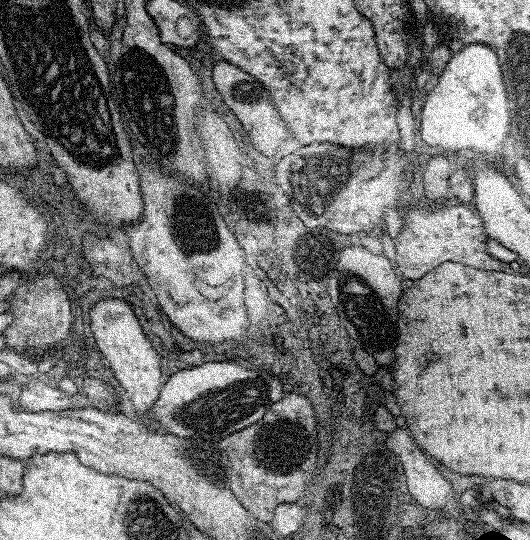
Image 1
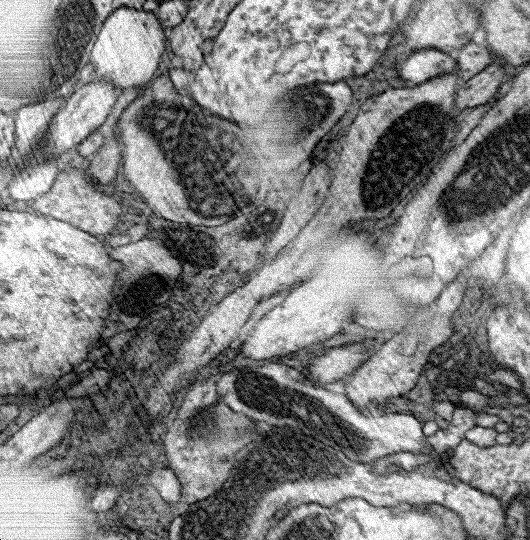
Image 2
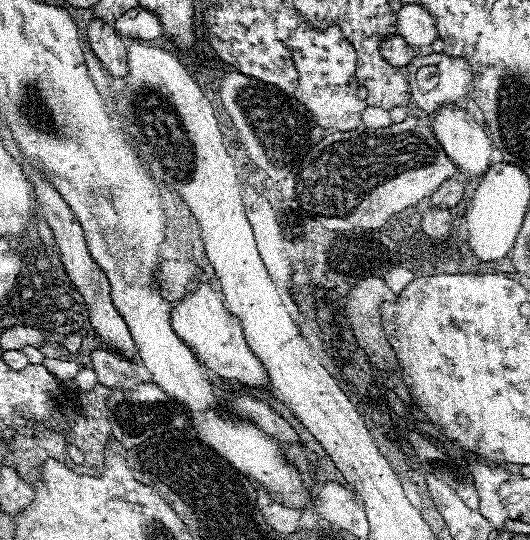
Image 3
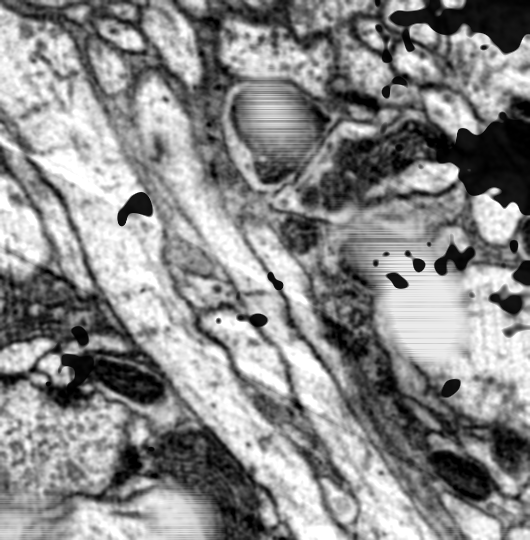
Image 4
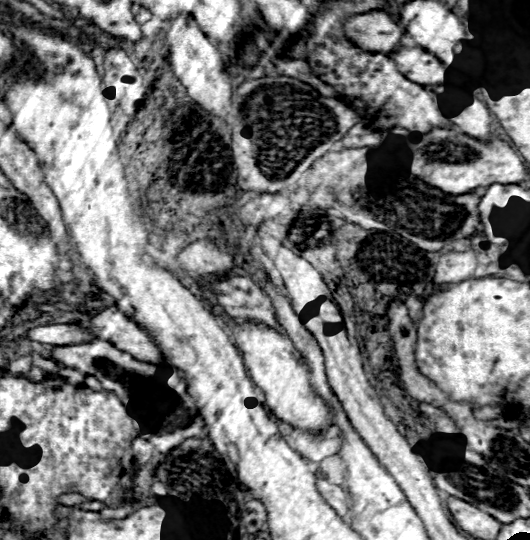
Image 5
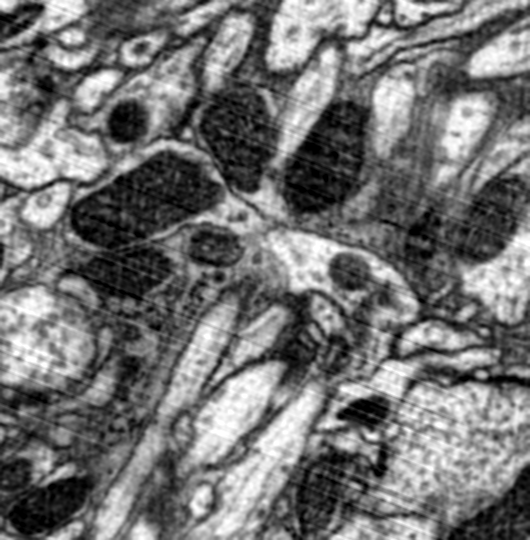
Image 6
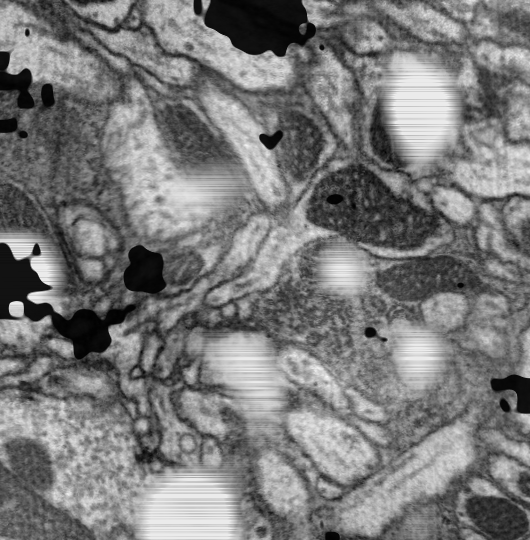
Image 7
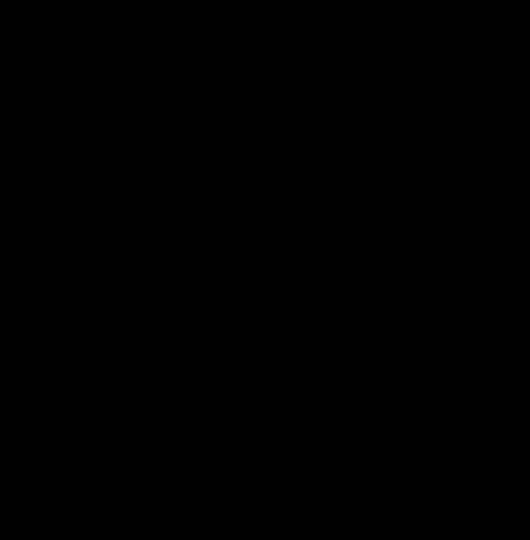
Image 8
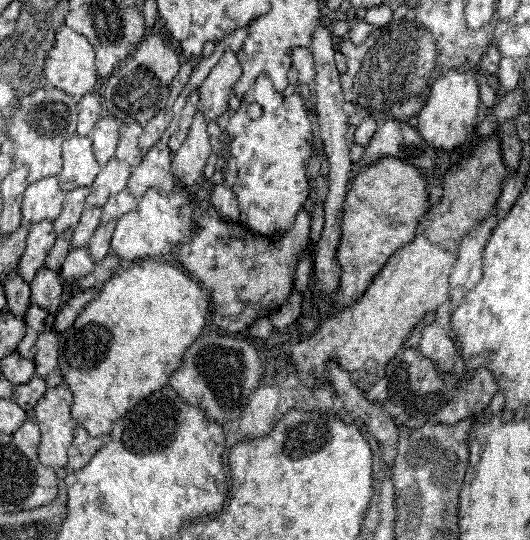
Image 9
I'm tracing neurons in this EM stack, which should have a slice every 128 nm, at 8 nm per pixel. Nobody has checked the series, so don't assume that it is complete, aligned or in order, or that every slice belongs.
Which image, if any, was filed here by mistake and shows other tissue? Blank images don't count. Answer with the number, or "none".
9

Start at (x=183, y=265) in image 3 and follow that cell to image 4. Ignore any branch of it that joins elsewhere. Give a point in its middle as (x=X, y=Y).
(x=205, y=293)

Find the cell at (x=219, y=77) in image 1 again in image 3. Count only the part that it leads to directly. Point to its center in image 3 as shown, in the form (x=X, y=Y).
(x=275, y=130)

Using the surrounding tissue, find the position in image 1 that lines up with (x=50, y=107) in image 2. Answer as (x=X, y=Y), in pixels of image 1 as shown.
(x=513, y=175)

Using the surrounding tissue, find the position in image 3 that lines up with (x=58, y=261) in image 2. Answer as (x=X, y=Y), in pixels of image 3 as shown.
(x=443, y=322)

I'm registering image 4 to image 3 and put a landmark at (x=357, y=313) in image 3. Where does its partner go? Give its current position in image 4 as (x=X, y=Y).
(x=368, y=313)

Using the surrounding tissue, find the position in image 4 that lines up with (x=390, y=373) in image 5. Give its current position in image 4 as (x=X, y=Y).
(x=392, y=377)

